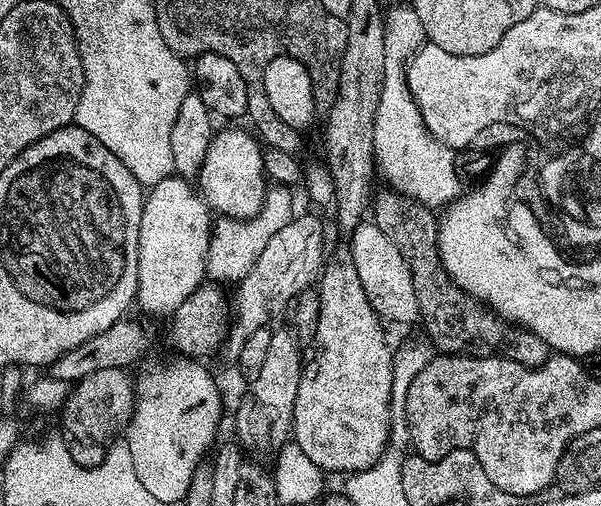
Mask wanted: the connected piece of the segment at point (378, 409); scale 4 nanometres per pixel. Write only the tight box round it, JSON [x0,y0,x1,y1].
[293,252,395,475]

